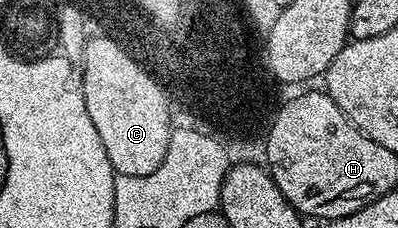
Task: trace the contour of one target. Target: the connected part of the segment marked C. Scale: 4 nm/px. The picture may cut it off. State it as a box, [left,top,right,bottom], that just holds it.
[82,34,172,176]

